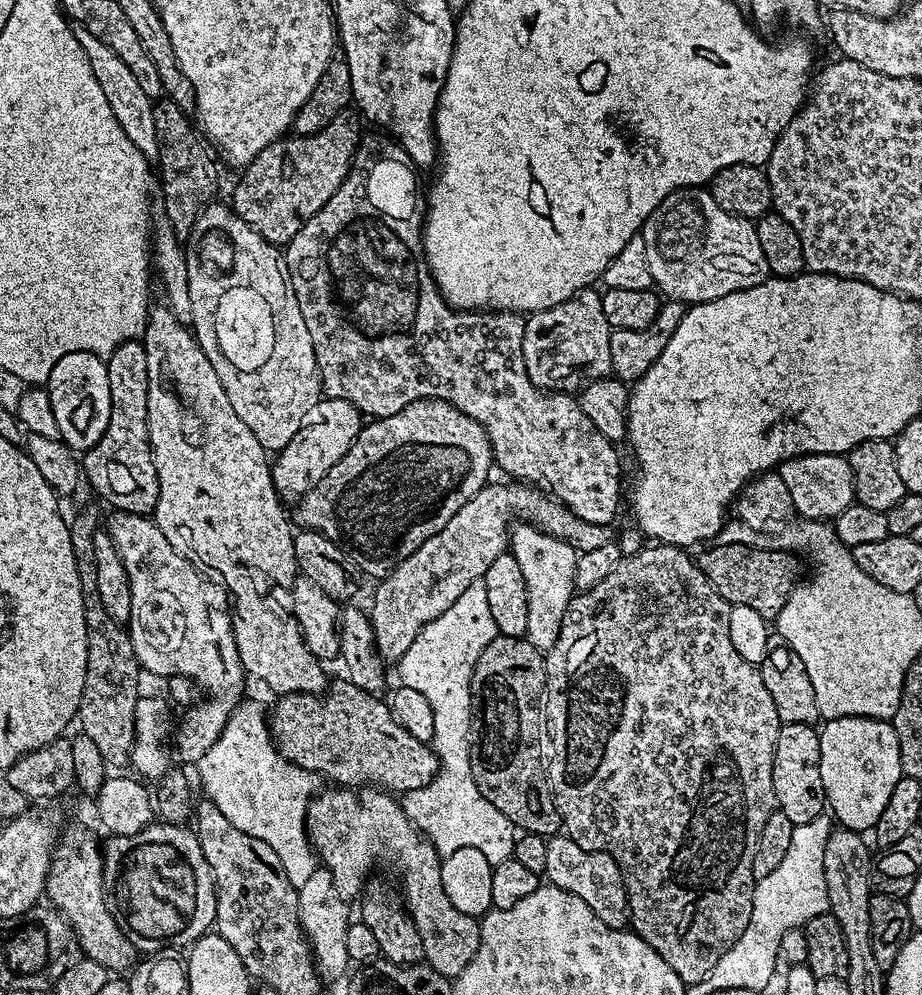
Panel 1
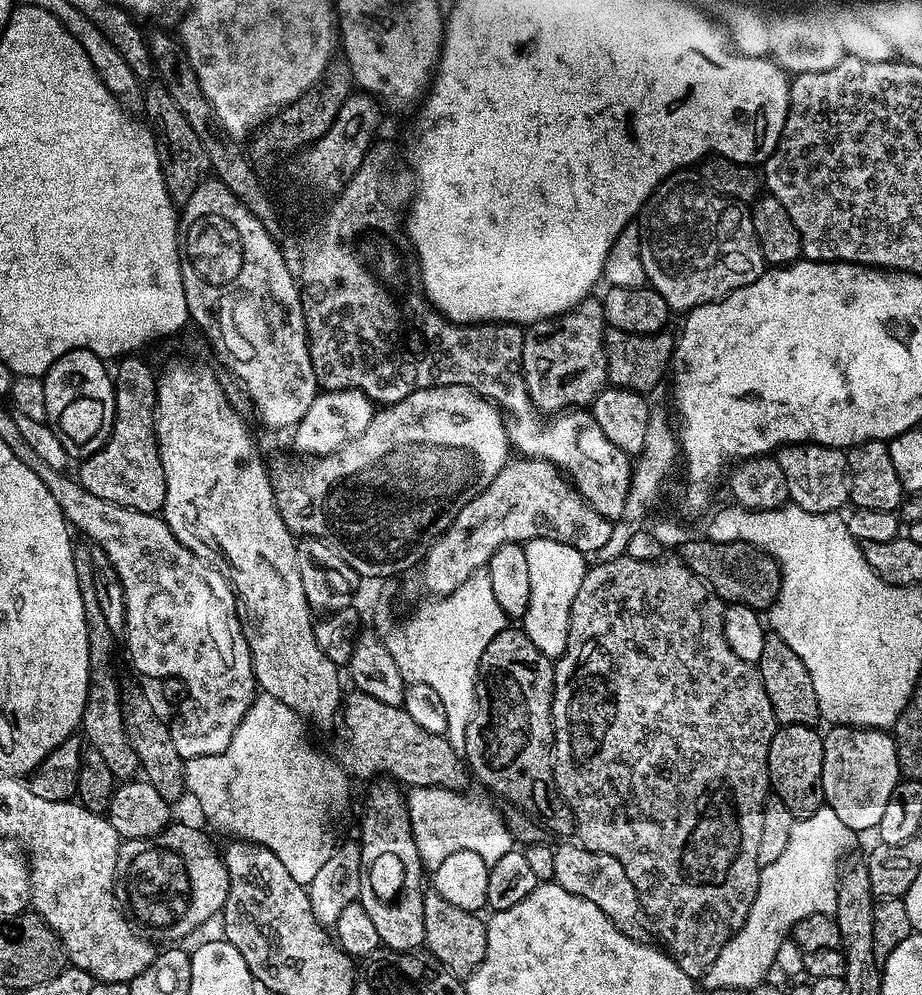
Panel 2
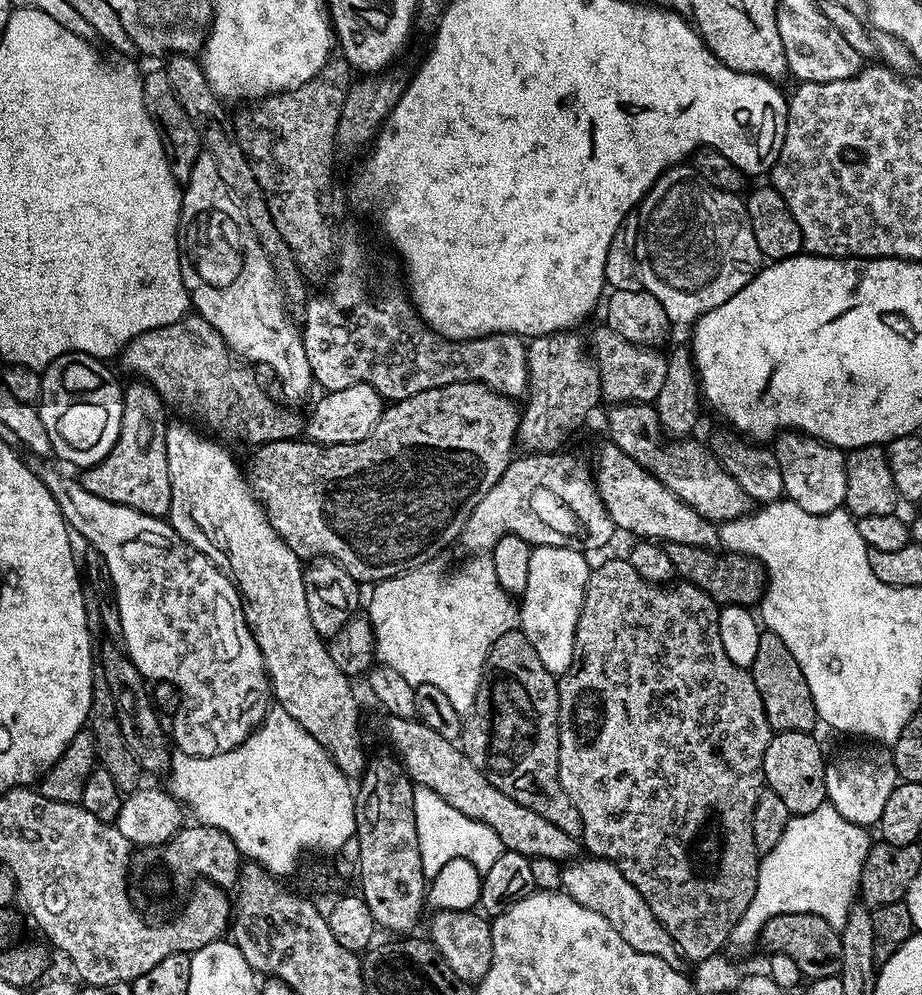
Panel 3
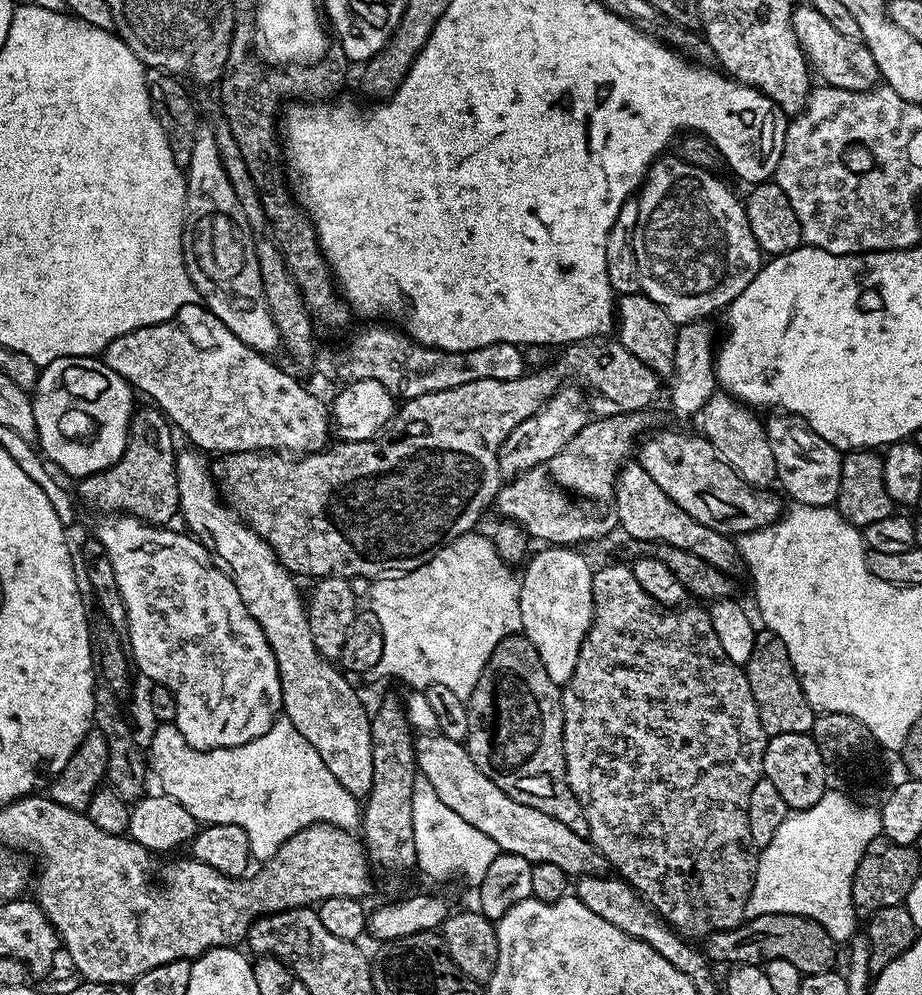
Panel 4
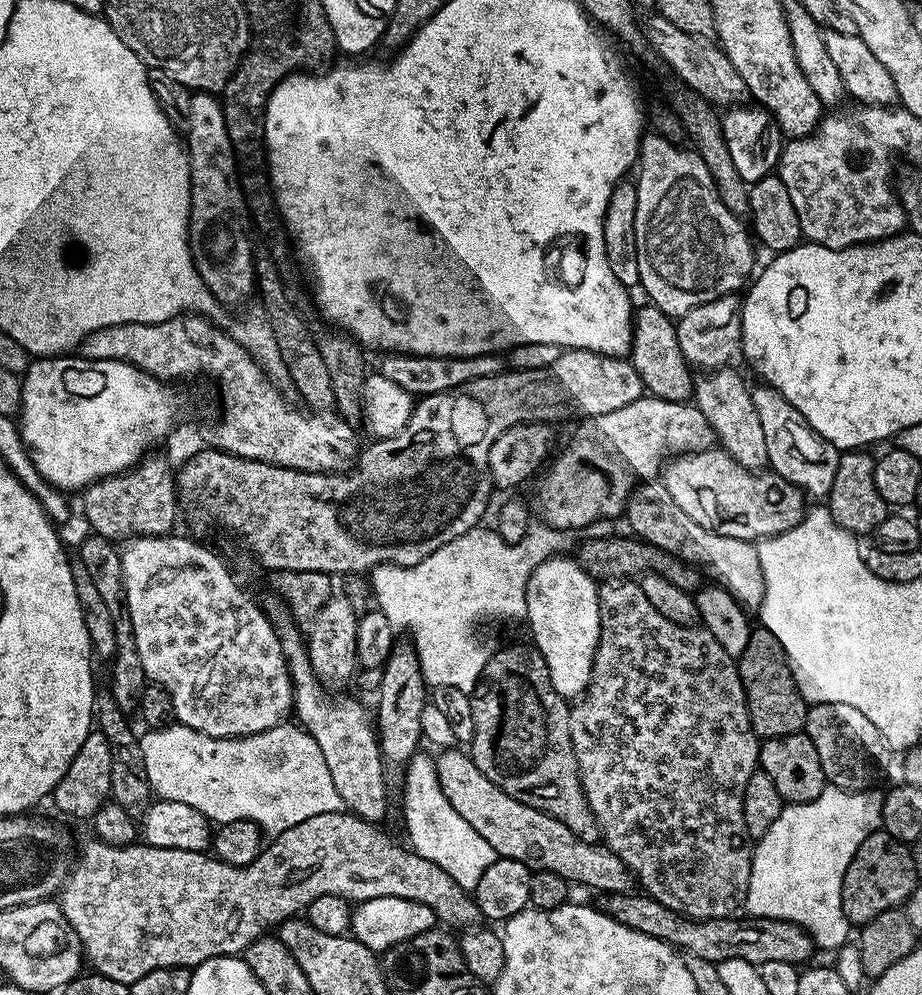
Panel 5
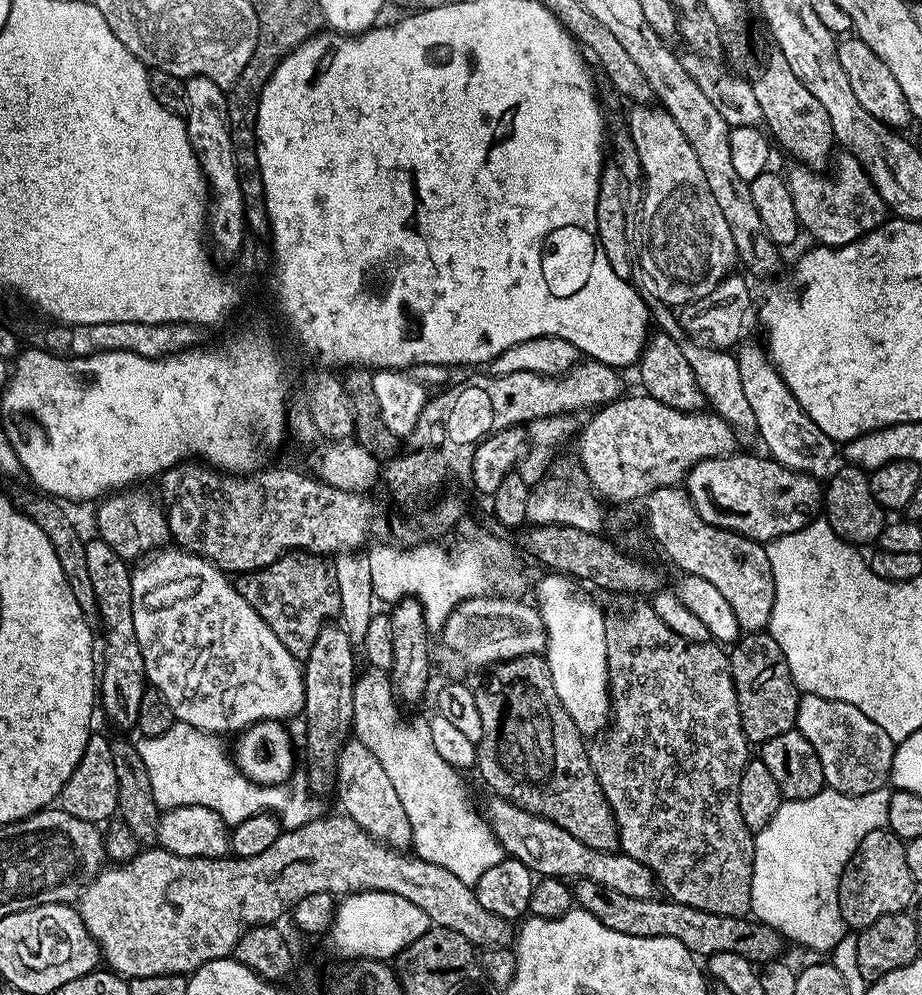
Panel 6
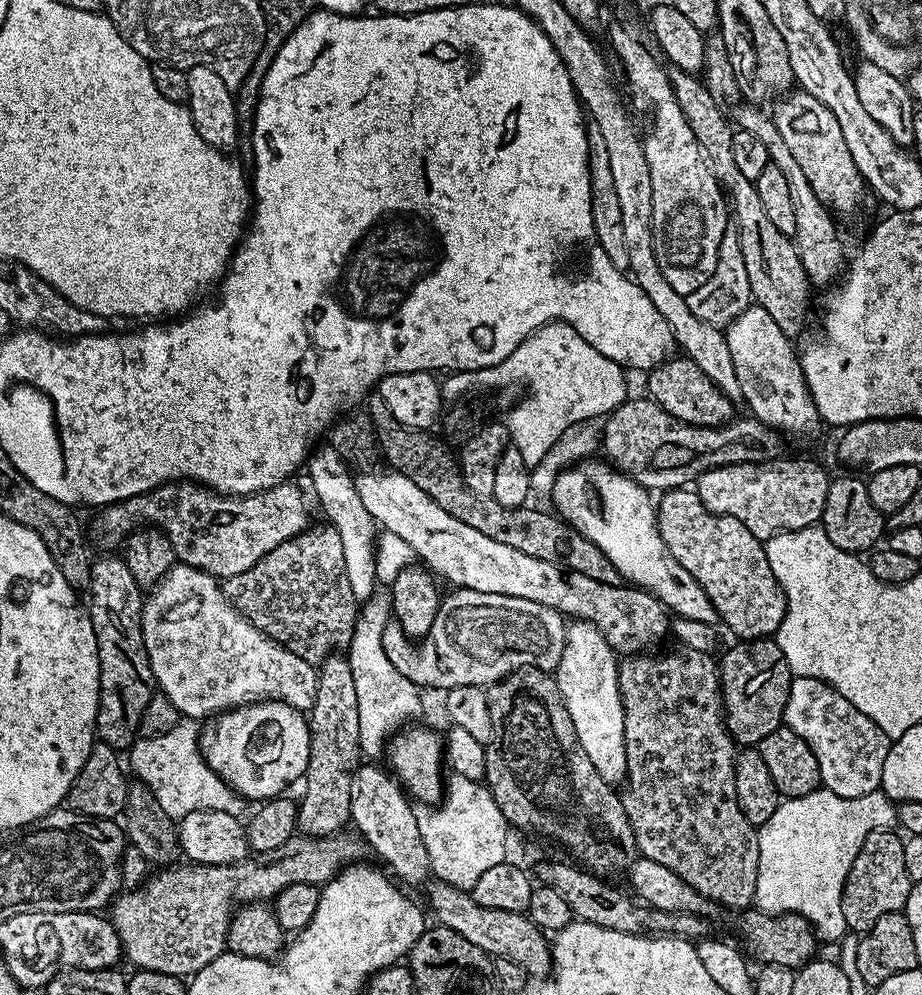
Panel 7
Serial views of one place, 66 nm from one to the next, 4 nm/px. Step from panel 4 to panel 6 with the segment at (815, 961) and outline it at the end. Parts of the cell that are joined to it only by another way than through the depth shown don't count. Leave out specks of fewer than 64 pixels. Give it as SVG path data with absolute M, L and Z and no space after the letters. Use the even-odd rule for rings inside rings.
M589 880L575 881L574 900L583 912L594 914L602 926L618 930L618 934L630 934L634 938L678 938L682 946L700 958L733 952L742 954L742 958L757 966L763 966L769 961L779 961L780 951L786 947L786 941L778 930L755 918L710 914L694 906L675 904L667 898L630 898L618 890L610 890L610 886Z

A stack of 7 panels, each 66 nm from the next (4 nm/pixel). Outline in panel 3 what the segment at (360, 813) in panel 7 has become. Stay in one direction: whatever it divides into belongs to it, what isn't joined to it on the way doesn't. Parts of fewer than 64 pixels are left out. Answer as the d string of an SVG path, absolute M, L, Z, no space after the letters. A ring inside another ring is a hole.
M169 423L168 433L166 434L166 466L170 466L170 510L167 514L167 521L172 525L172 529L183 538L190 546L194 546L203 556L210 558L210 562L218 571L227 574L232 583L235 584L237 592L240 593L244 603L244 621L248 624L248 629L252 631L254 642L258 642L258 650L262 654L262 662L264 669L268 675L268 687L271 695L274 697L275 703L279 707L286 710L286 714L290 714L290 718L294 718L294 722L298 722L298 726L302 726L302 730L306 730L306 734L310 734L320 745L328 751L332 761L338 766L338 770L342 770L342 774L349 778L356 778L363 773L366 767L366 755L364 756L364 740L360 737L360 708L356 705L356 696L352 693L353 681L343 672L338 670L338 666L334 662L334 658L328 653L328 644L325 637L318 634L318 630L314 630L314 621L310 619L310 610L306 607L306 586L304 585L304 568L302 567L301 557L294 554L294 550L290 550L290 546L286 546L286 542L282 542L282 538L274 530L274 526L270 526L268 515L264 513L264 507L260 505L260 501L256 498L256 493L252 491L252 485L240 473L240 468L236 465L236 460L232 457L232 452L228 448L223 448L219 444L219 439L207 440L200 432L195 432L192 428L187 428L184 424Z

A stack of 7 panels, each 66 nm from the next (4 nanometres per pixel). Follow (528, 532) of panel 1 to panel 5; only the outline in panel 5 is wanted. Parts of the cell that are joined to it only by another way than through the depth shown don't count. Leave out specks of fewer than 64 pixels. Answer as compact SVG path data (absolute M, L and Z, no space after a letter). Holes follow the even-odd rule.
M557 554L542 562L530 574L526 590L526 625L532 631L531 643L540 651L550 670L550 682L554 690L558 690L558 694L565 698L579 698L592 680L592 663L600 641L600 594L597 581L585 568L581 568L575 559L564 559L568 558Z

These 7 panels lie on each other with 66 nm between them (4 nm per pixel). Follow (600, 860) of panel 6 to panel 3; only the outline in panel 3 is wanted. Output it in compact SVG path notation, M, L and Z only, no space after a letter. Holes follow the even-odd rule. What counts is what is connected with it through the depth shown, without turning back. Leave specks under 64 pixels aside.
M388 716L386 722L388 725L384 732L392 743L391 751L408 771L413 785L434 790L434 794L454 806L454 810L490 826L507 851L529 858L550 858L561 862L571 861L579 853L576 851L581 851L582 844L577 837L566 834L566 830L558 830L558 826L554 826L554 822L546 822L542 814L534 814L534 810L502 794L502 790L498 790L498 786L490 783L480 773L478 766L470 762L463 747L442 738L442 734L430 730L430 726L426 726L419 718L404 720L401 716Z

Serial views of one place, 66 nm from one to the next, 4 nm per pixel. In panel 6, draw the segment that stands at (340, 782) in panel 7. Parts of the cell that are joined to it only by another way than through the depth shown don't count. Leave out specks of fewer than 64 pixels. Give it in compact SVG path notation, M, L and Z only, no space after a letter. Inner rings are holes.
M326 626L318 634L314 646L310 650L308 659L303 661L304 670L304 711L303 719L308 719L308 756L316 765L312 768L312 780L310 784L313 789L329 787L333 779L338 755L338 744L332 740L344 742L349 739L352 729L352 719L354 718L354 688L358 677L356 670L357 649L352 644L343 626Z

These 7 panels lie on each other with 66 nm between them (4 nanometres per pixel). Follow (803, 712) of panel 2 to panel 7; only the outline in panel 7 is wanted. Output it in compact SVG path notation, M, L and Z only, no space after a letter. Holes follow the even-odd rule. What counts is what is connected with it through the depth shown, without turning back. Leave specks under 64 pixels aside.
M775 639L740 640L718 660L720 694L724 698L724 724L740 746L758 746L766 734L784 724L793 675Z

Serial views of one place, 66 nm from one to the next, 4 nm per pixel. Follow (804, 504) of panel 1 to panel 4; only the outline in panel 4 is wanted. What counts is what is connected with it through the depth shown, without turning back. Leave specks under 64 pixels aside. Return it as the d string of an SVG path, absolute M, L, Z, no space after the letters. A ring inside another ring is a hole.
M772 414L772 417L767 417L766 427L776 463L776 478L779 487L788 491L789 501L823 508L835 505L838 482L842 478L841 449L826 442L826 438L819 436L798 416Z

